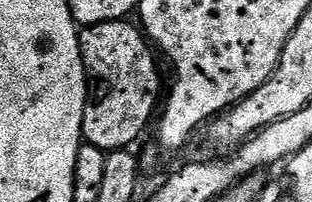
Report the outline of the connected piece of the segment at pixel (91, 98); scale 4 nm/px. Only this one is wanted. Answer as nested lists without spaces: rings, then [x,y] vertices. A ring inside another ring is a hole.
[[[130,20],[101,22],[85,27],[78,36],[86,69],[82,136],[89,145],[107,152],[133,147],[160,106],[155,51],[143,31],[135,23],[134,26]]]

